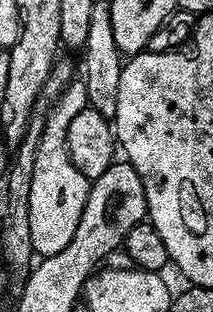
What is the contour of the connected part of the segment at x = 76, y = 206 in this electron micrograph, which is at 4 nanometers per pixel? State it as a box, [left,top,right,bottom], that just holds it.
[30,80,89,257]

